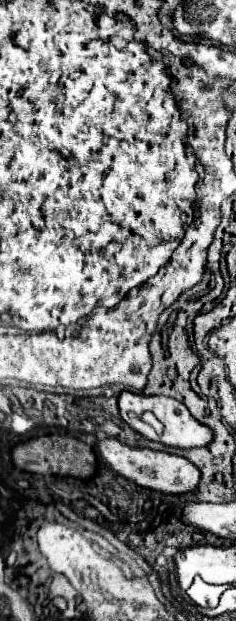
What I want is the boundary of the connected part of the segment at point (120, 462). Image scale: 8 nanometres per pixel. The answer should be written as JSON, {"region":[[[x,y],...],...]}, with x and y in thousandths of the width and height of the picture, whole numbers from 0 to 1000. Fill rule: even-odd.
{"region":[[[479,705],[419,709],[411,721],[419,721],[436,744],[470,757],[487,757],[496,763],[530,767],[555,776],[581,776],[606,786],[640,786],[640,789],[665,789],[691,795],[792,795],[792,792],[826,792],[843,786],[852,760],[818,744],[801,744],[775,734],[665,728],[665,725],[631,725],[631,721],[547,721]]]}

